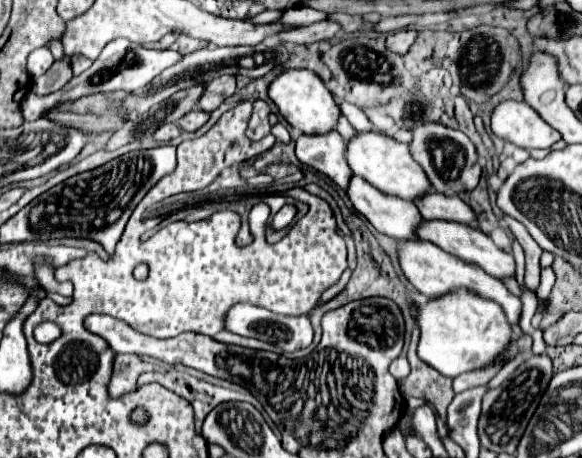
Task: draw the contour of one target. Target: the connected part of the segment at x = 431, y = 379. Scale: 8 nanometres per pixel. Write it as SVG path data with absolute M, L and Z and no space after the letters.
M412 337L412 341L410 341L408 361L410 361L412 371L406 379L398 381L400 393L404 397L412 395L412 397L426 399L436 409L436 413L446 421L446 407L454 399L452 379L440 375L436 369L428 367L424 361L420 361L420 357L416 355L416 337Z

